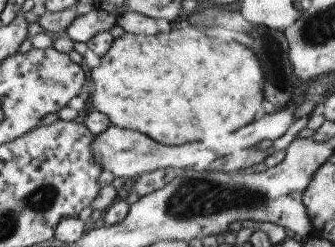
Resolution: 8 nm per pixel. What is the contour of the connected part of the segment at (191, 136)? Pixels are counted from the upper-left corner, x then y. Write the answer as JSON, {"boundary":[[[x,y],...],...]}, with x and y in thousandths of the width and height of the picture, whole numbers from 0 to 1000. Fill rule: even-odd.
{"boundary":[[[516,113],[504,134],[478,134],[469,142],[403,142],[385,130],[370,130],[352,154],[340,158],[331,198],[299,231],[299,255],[287,271],[269,279],[272,328],[278,328],[278,393],[272,393],[272,425],[304,462],[313,462],[337,510],[367,518],[370,526],[397,526],[445,551],[451,563],[472,571],[496,591],[537,591],[564,575],[606,575],[615,567],[636,567],[696,538],[699,530],[719,526],[737,502],[770,486],[788,470],[779,417],[788,405],[788,296],[785,283],[773,287],[773,247],[755,223],[749,198],[737,198],[719,174],[660,174],[660,166],[636,166],[612,142],[615,117],[564,117]]]}

